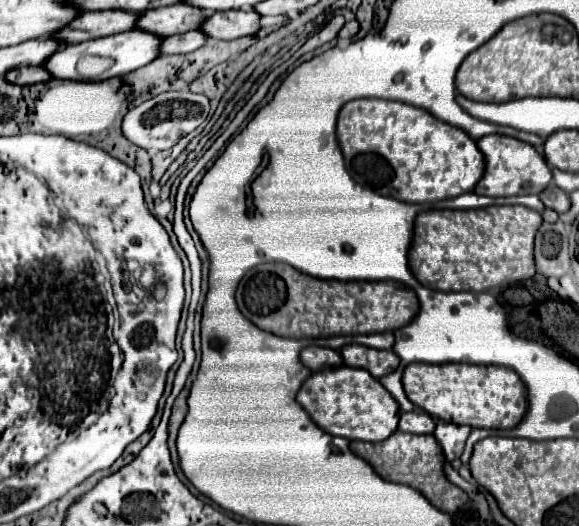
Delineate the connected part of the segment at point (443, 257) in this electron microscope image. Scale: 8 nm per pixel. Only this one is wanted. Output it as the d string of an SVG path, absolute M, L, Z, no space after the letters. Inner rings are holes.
M488 206L478 210L426 210L416 216L410 270L420 284L442 292L486 292L536 274L532 244L542 214L524 206Z

